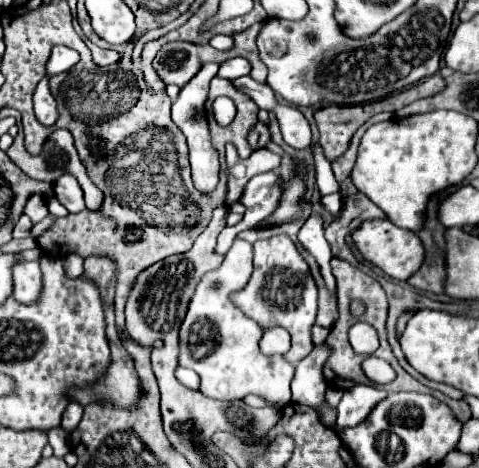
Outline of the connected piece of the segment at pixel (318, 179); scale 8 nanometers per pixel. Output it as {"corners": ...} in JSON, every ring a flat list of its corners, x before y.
{"corners":[[315,142,311,146,313,150,313,158,315,158,315,184,321,196,331,194,331,192,339,192,339,184,331,172,331,164,323,158,323,148,319,142]]}

